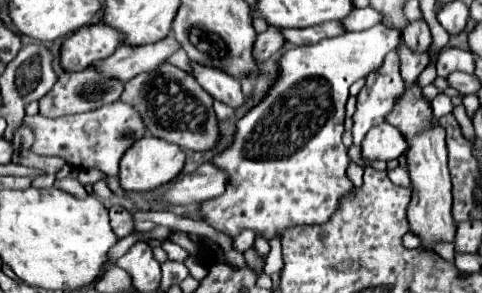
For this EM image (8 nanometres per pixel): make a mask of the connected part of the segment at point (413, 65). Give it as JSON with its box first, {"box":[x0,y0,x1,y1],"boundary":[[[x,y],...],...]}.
{"box":[400,44,428,82],"boundary":[[[406,44],[400,46],[400,72],[406,82],[414,82],[428,62],[428,54],[414,54],[412,50],[406,50]]]}

